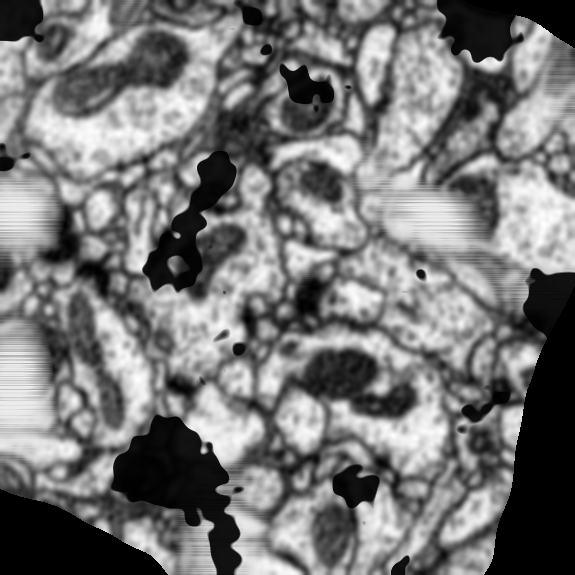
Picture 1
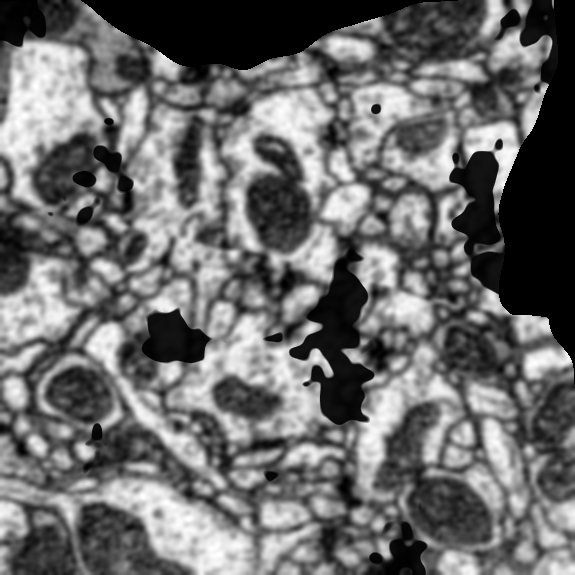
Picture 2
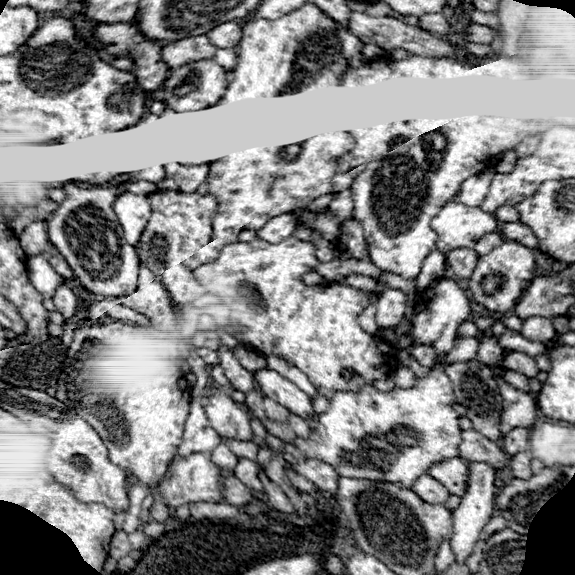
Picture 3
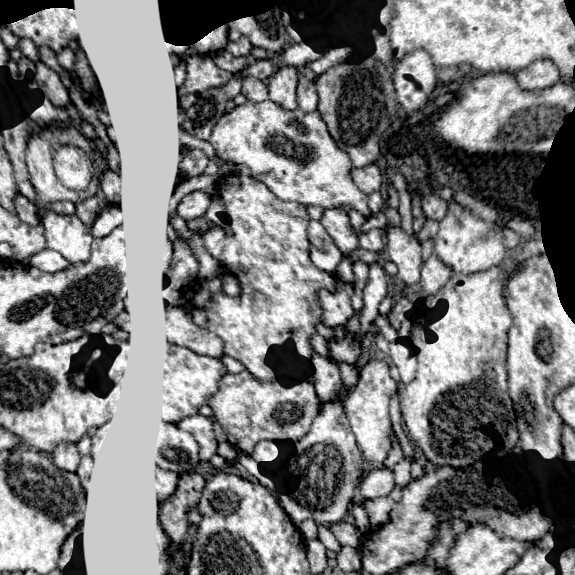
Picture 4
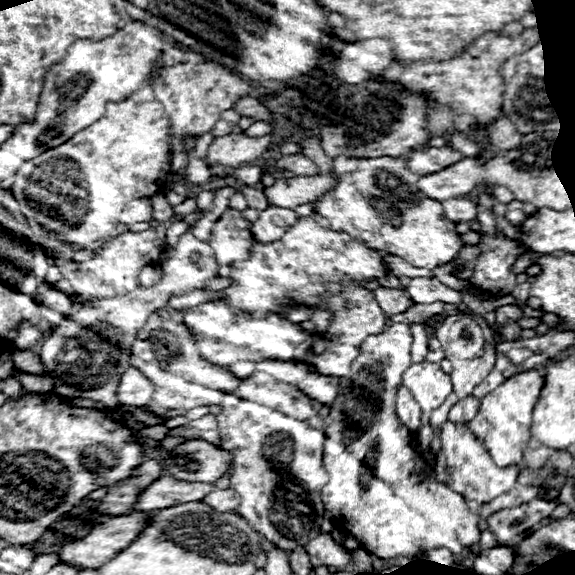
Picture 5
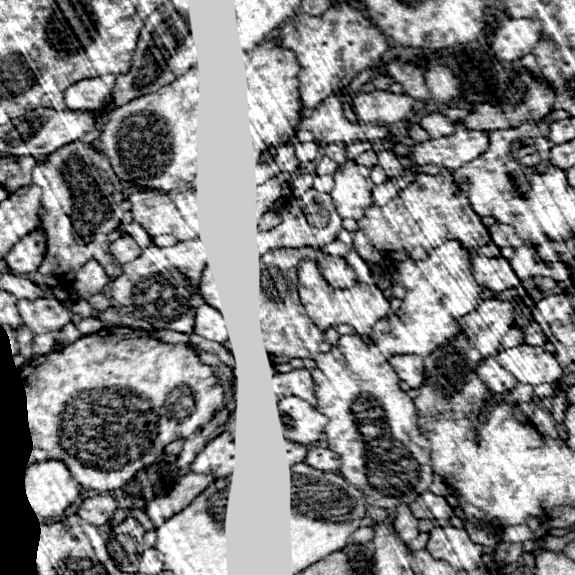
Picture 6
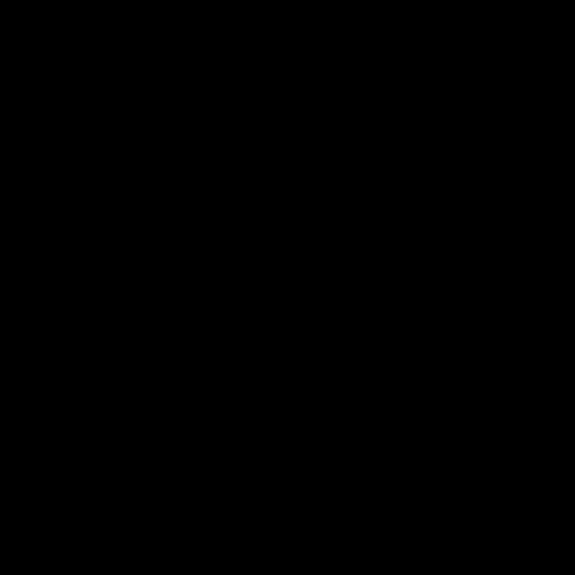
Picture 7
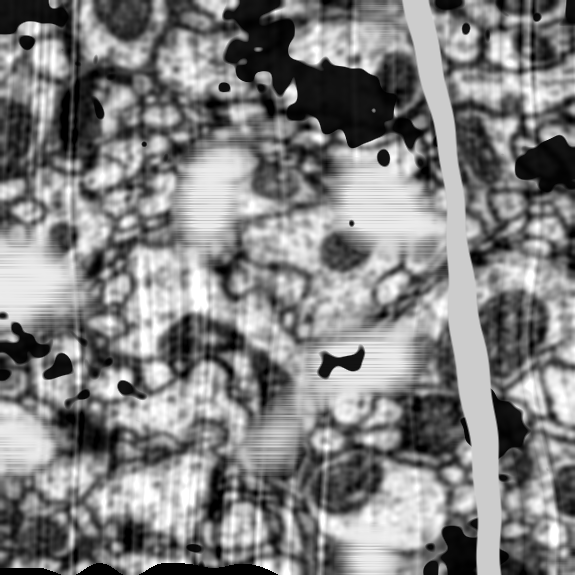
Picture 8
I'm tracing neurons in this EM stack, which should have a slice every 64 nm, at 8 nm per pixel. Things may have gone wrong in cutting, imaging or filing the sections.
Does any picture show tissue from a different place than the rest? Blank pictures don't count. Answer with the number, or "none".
none

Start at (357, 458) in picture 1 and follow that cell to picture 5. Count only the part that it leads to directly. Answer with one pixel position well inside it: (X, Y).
(407, 408)

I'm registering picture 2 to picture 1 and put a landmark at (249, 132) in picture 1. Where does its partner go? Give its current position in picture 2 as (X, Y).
(130, 431)

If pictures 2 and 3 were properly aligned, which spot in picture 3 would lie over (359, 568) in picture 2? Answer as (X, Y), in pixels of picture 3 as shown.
(261, 512)

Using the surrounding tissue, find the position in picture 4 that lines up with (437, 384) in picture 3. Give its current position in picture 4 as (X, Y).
(220, 136)

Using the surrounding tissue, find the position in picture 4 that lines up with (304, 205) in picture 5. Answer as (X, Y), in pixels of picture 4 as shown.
(318, 211)

